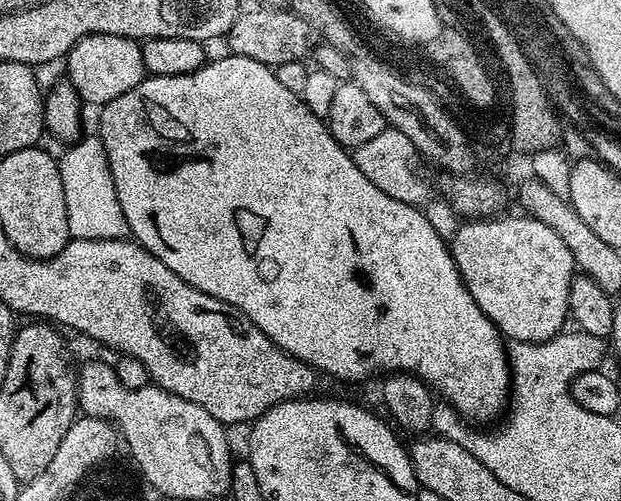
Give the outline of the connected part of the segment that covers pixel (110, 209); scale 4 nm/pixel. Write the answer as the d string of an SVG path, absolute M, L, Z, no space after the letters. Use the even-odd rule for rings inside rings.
M101 135L86 136L79 144L71 143L58 160L60 182L64 182L64 202L68 206L70 235L76 240L120 240L127 235L124 210L112 178L106 148Z

